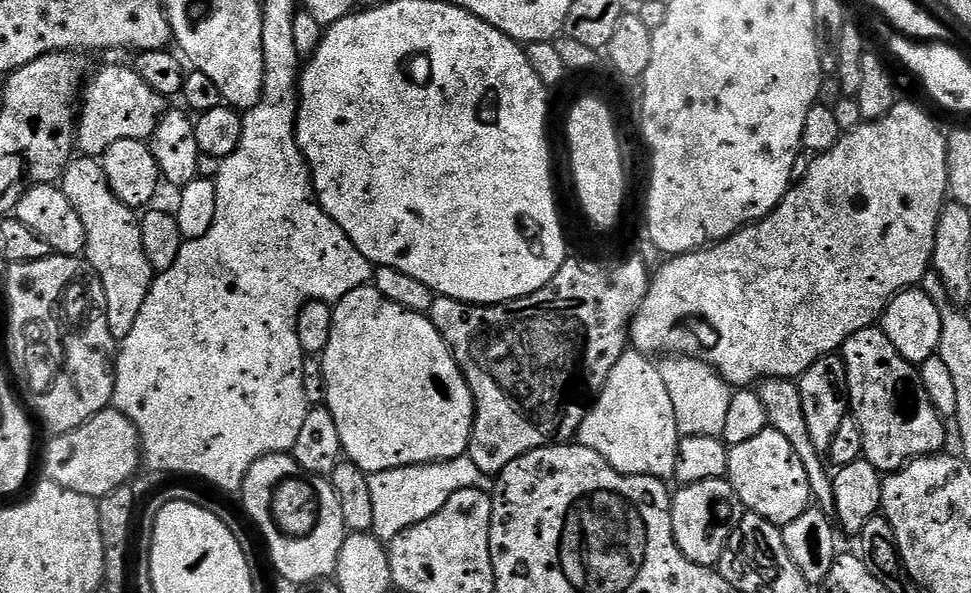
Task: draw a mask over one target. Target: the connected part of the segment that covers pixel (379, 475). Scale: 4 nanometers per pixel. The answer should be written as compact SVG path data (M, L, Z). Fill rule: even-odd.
M470 458L445 460L443 464L419 464L409 468L395 468L392 472L377 472L370 480L370 508L372 504L371 535L381 542L391 542L410 526L438 514L458 490L477 487L482 473Z

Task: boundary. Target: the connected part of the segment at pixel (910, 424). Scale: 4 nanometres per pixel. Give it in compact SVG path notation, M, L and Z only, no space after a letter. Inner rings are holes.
M873 326L858 330L842 349L844 368L850 376L846 396L852 400L852 412L860 427L863 459L869 460L881 474L891 474L909 460L930 456L941 451L944 444L944 424L918 383L918 372L899 354L884 336L883 328Z

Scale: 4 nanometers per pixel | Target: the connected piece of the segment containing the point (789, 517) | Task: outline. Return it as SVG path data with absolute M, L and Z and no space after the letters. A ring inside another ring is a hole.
M765 427L754 438L731 445L728 454L726 479L732 486L735 499L745 505L747 511L757 512L772 524L783 526L794 522L813 503L806 469L790 446L790 442L772 427Z

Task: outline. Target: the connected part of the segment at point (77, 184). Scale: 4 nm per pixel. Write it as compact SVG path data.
M81 155L79 159L73 159L64 169L62 191L84 223L86 260L98 277L102 300L108 303L110 311L134 318L154 279L154 269L146 258L140 237L140 220L133 209L112 193L103 167L93 157Z

